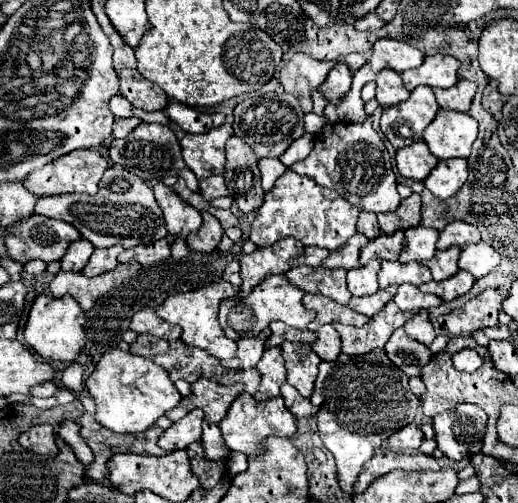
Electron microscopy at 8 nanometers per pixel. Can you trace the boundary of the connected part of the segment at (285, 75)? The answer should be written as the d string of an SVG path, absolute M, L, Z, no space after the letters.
M301 52L293 54L291 60L281 68L279 78L285 88L285 92L291 92L293 96L299 98L303 112L311 112L313 102L311 102L311 90L315 90L329 74L329 70L337 62L323 62L323 60L313 60L311 56L305 56Z

